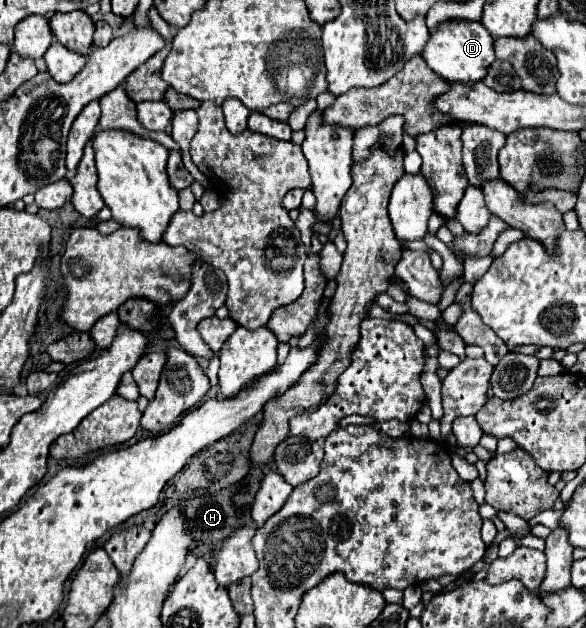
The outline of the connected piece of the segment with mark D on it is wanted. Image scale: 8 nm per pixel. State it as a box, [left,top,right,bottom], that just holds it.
[423,20,495,86]

